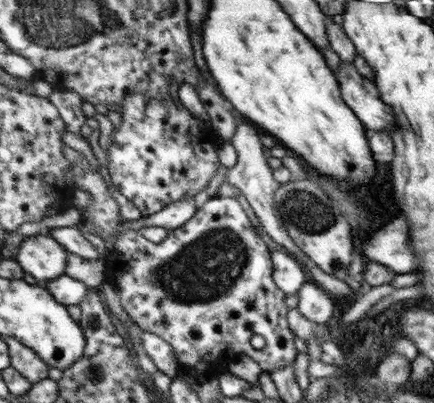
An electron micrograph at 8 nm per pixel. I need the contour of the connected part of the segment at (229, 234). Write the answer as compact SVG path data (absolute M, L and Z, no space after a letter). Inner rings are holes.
M75 162L73 171L77 188L84 189L94 198L90 206L78 207L82 220L102 229L102 238L106 241L110 241L112 235L116 235L118 229L124 227L115 241L114 264L108 271L107 279L120 289L125 308L140 327L172 343L181 371L186 368L186 371L192 371L196 375L210 374L215 371L216 361L228 355L228 351L252 357L266 372L295 361L299 352L294 349L294 335L286 323L286 294L277 282L272 281L272 253L236 198L210 198L186 225L169 231L163 242L154 243L146 239L139 230L126 228L127 220L122 217L122 209L100 170L94 169L90 162ZM117 263L124 269L122 275L120 271L116 272ZM253 335L264 337L266 345L262 349L255 349L250 344Z

